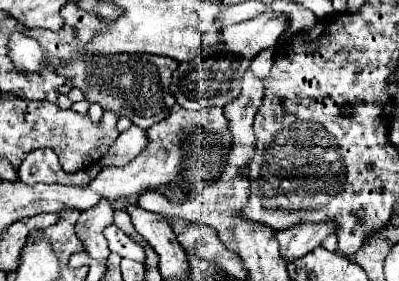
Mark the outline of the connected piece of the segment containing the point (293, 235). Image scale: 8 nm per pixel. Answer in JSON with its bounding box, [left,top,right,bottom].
[277,222,335,260]

